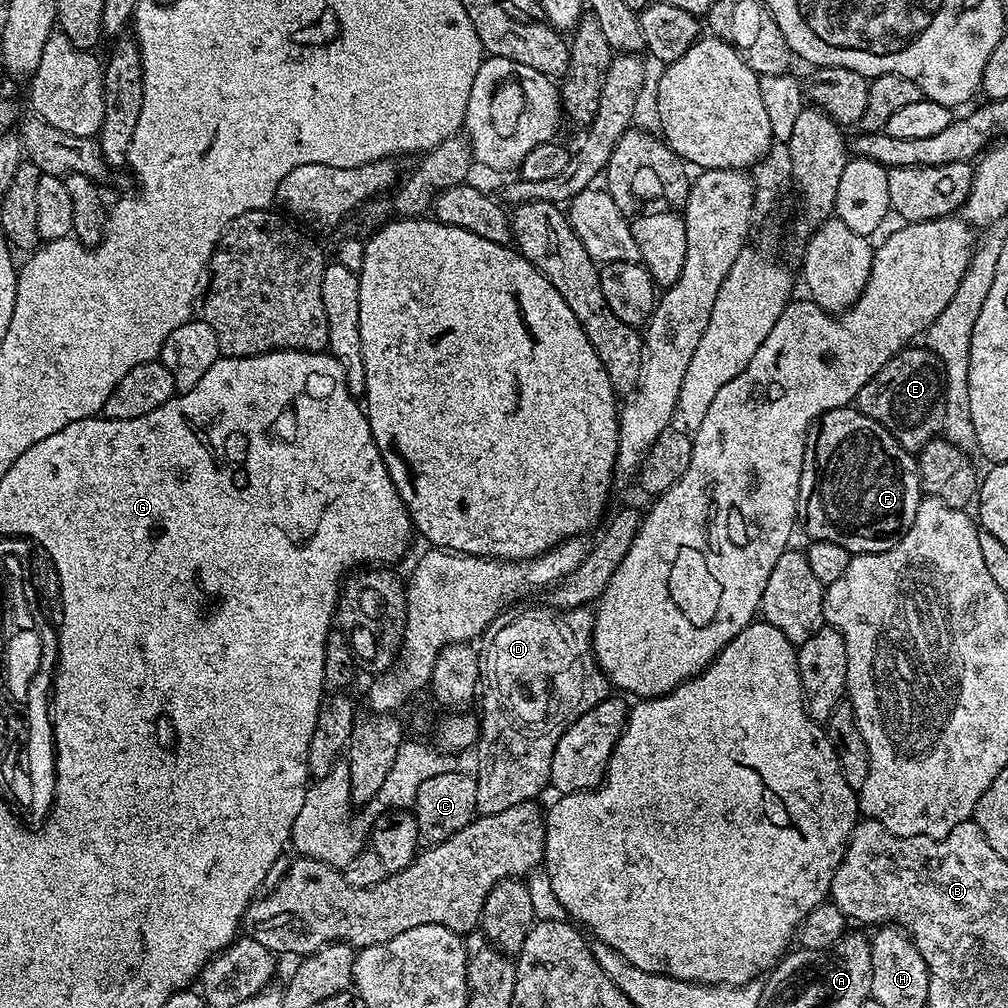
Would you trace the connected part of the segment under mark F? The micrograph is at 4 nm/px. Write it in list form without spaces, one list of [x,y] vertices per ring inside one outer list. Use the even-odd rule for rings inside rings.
[[[849,406],[825,412],[819,423],[808,429],[796,515],[809,541],[834,542],[834,546],[842,546],[853,554],[885,552],[906,538],[906,530],[914,526],[914,514],[918,514],[921,499],[917,457],[902,447],[890,430],[862,414],[859,408]]]

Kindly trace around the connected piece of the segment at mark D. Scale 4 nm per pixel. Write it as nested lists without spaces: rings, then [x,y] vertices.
[[[588,606],[528,608],[521,616],[506,621],[504,625],[501,623],[487,637],[488,645],[482,648],[480,662],[480,712],[478,739],[474,745],[476,764],[484,768],[484,773],[475,777],[476,811],[479,815],[498,814],[502,810],[510,810],[510,806],[515,804],[535,801],[536,795],[544,787],[549,787],[550,762],[554,758],[558,738],[562,738],[564,731],[575,720],[582,718],[586,710],[598,706],[598,702],[610,695],[608,677],[598,666],[596,655],[592,652],[593,615],[593,609]]]

